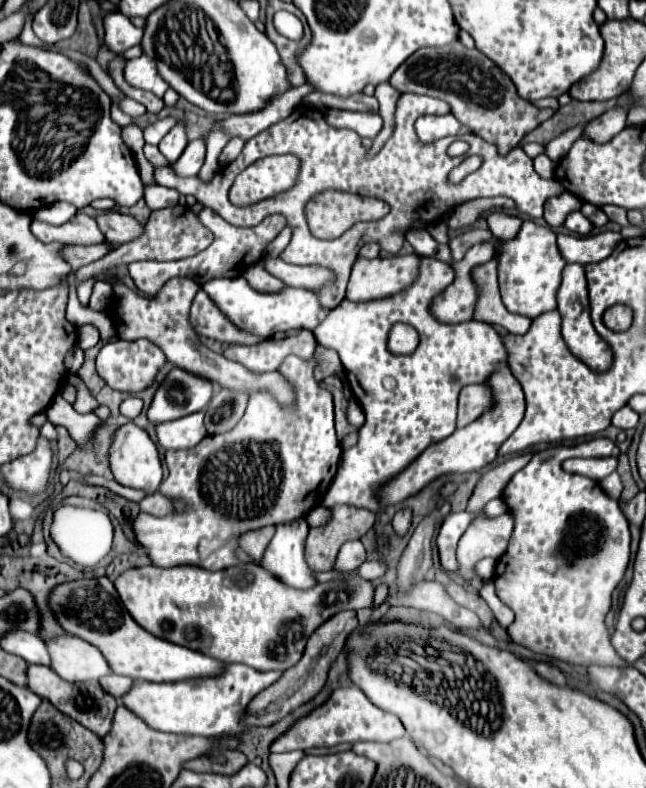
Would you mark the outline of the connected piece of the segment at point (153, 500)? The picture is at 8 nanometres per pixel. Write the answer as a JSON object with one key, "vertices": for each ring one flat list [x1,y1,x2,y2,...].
{"vertices":[[152,494,152,496,146,496,138,502,140,506,140,512,146,512,146,514,154,514,154,516,164,516,168,514,170,510,170,504,166,502,166,498,162,494]]}

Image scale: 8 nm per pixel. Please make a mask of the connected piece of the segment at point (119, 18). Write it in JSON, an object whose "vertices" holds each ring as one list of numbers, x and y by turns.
{"vertices":[[110,12,104,16,104,42,114,54,122,54,124,50,142,42,144,30,136,28,128,16,122,12]]}

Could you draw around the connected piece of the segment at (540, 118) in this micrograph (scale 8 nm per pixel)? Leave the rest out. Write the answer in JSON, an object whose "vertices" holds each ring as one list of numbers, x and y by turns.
{"vertices":[[460,40,444,48,416,50,416,54,408,56,406,62,390,76,390,84,402,94,414,92,446,100,462,124,474,128,474,134,484,140,494,142,502,154,512,146,518,146,530,130,554,114,552,108,542,110,520,98,512,80,488,56,480,54,476,48,464,48]]}

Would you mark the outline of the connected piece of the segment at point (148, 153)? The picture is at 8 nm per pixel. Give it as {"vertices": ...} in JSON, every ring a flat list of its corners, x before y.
{"vertices":[[144,144,144,156,146,160,154,166,154,168,164,168,168,164,168,160,160,154,160,150,156,146,150,146,150,144]]}

